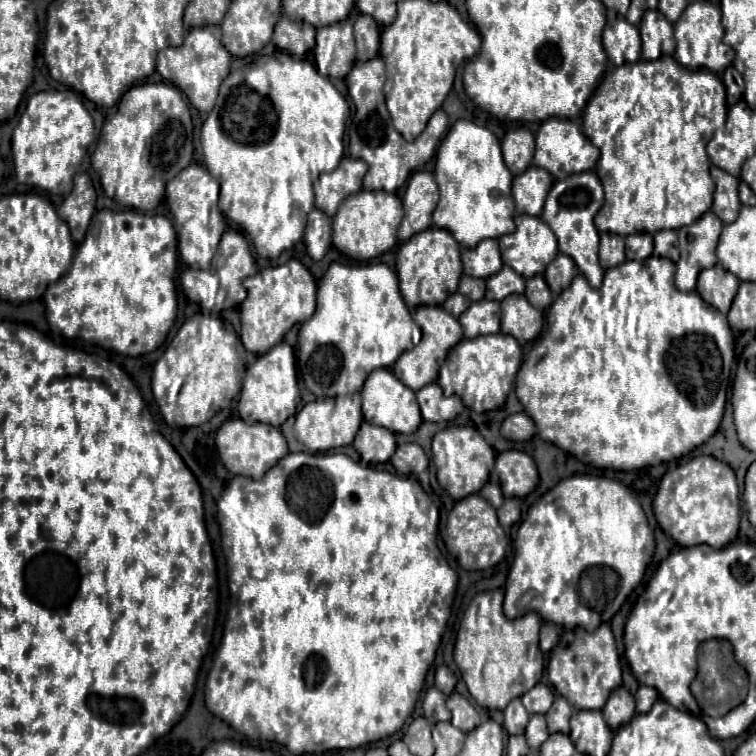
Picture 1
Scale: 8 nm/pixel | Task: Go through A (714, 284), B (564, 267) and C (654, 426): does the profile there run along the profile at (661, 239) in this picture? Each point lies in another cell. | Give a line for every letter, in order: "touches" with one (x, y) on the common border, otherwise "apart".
A: apart
B: apart
C: touches (665, 258)

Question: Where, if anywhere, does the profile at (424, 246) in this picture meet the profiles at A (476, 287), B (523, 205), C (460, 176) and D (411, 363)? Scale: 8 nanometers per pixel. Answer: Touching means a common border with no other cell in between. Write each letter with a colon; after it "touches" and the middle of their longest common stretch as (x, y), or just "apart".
A: touches (458, 282)
B: apart
C: touches (449, 232)
D: touches (426, 304)

